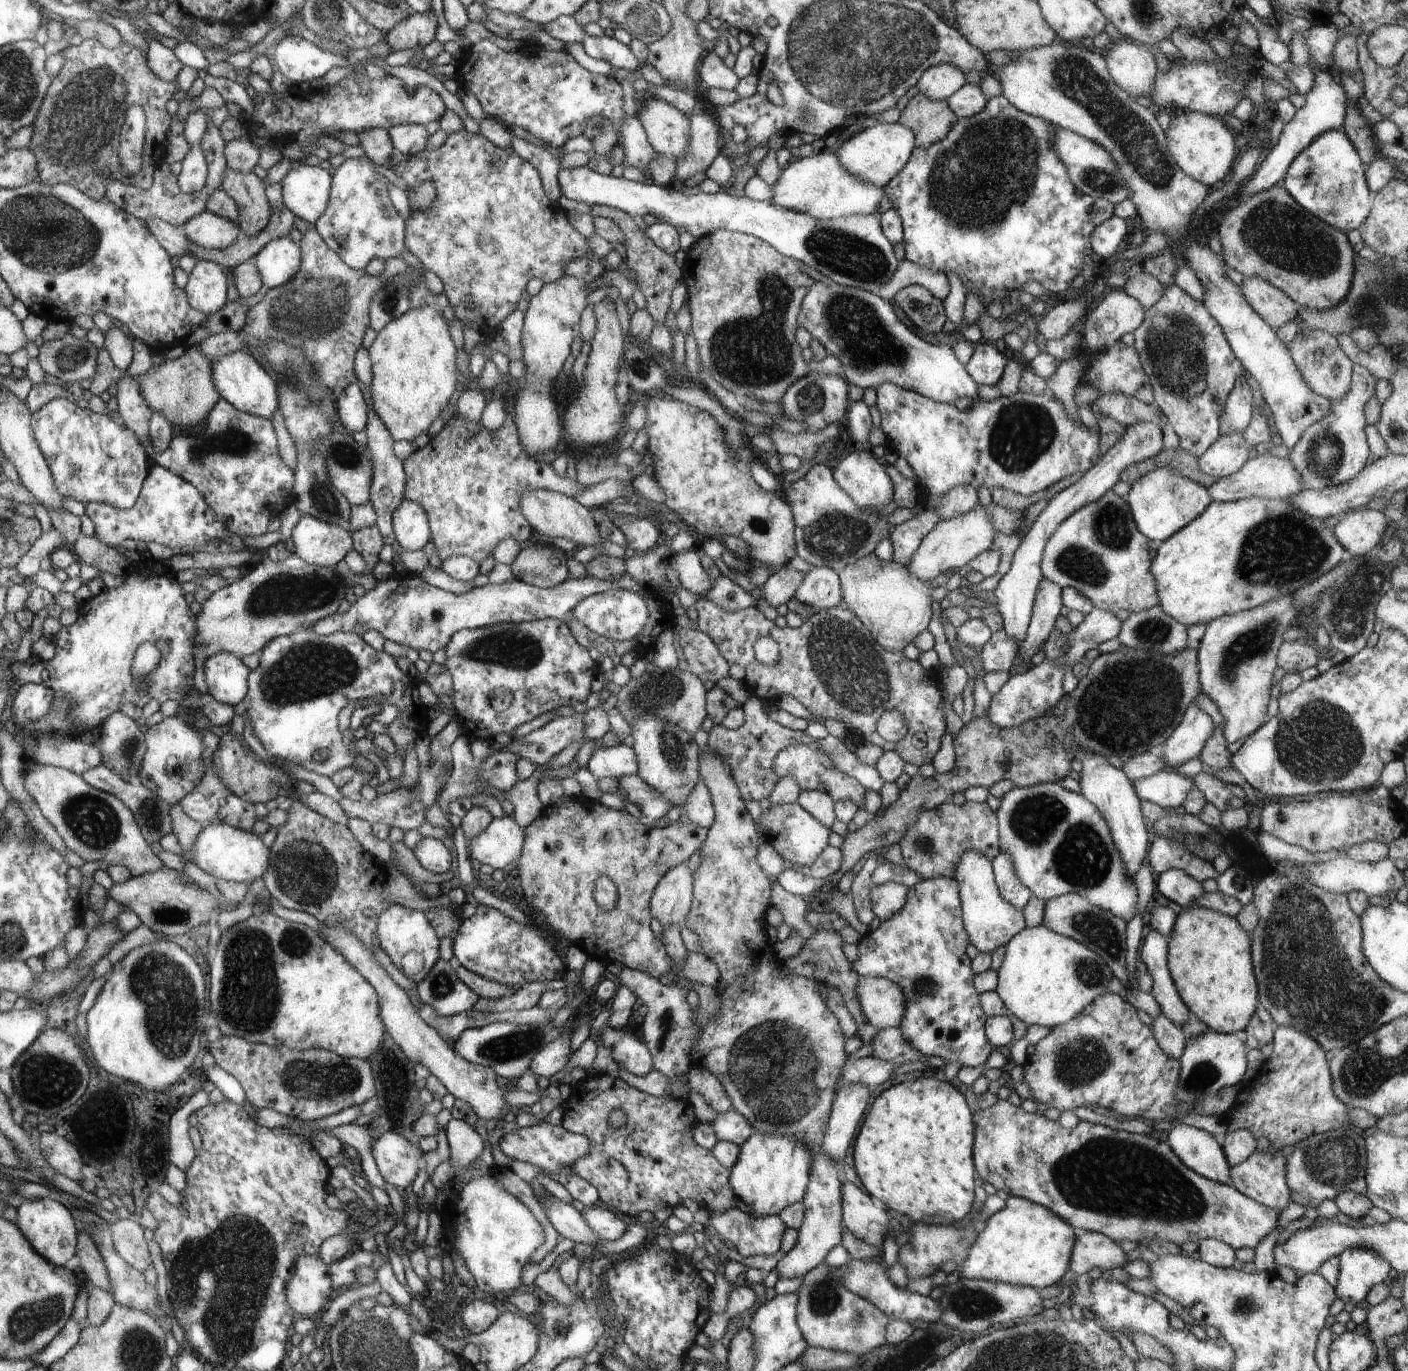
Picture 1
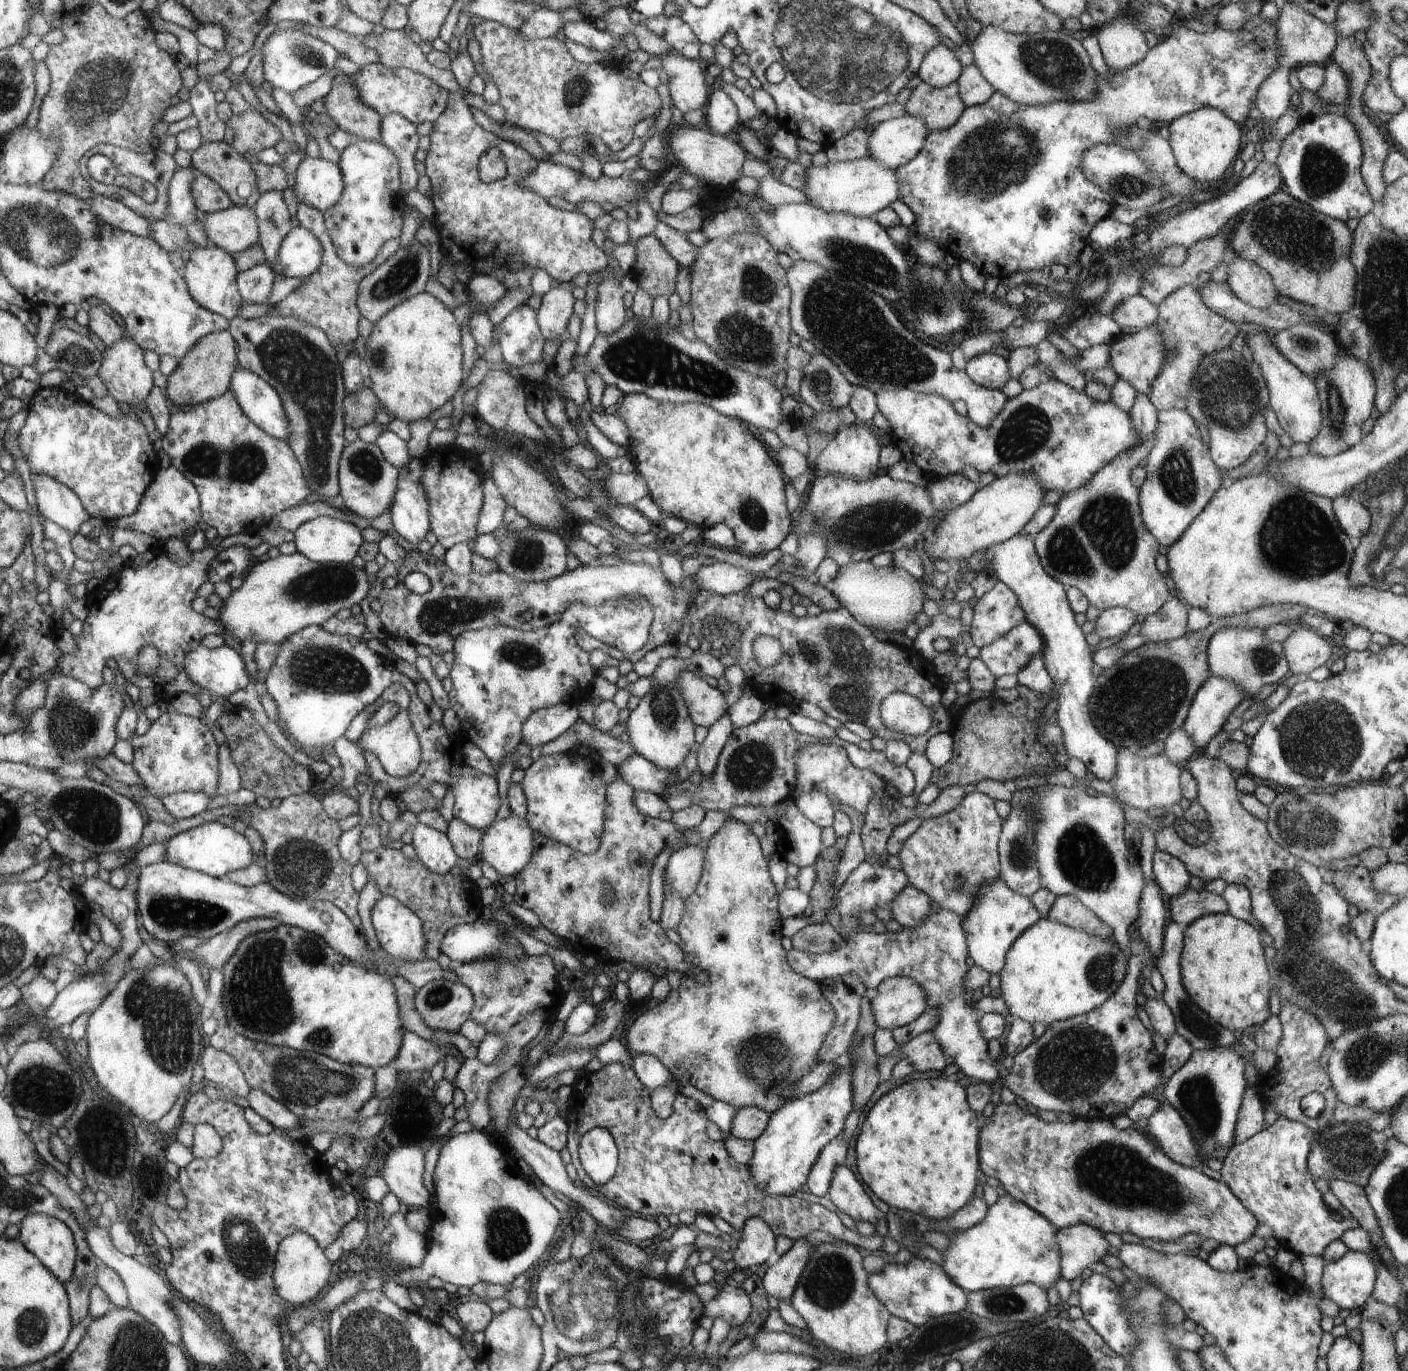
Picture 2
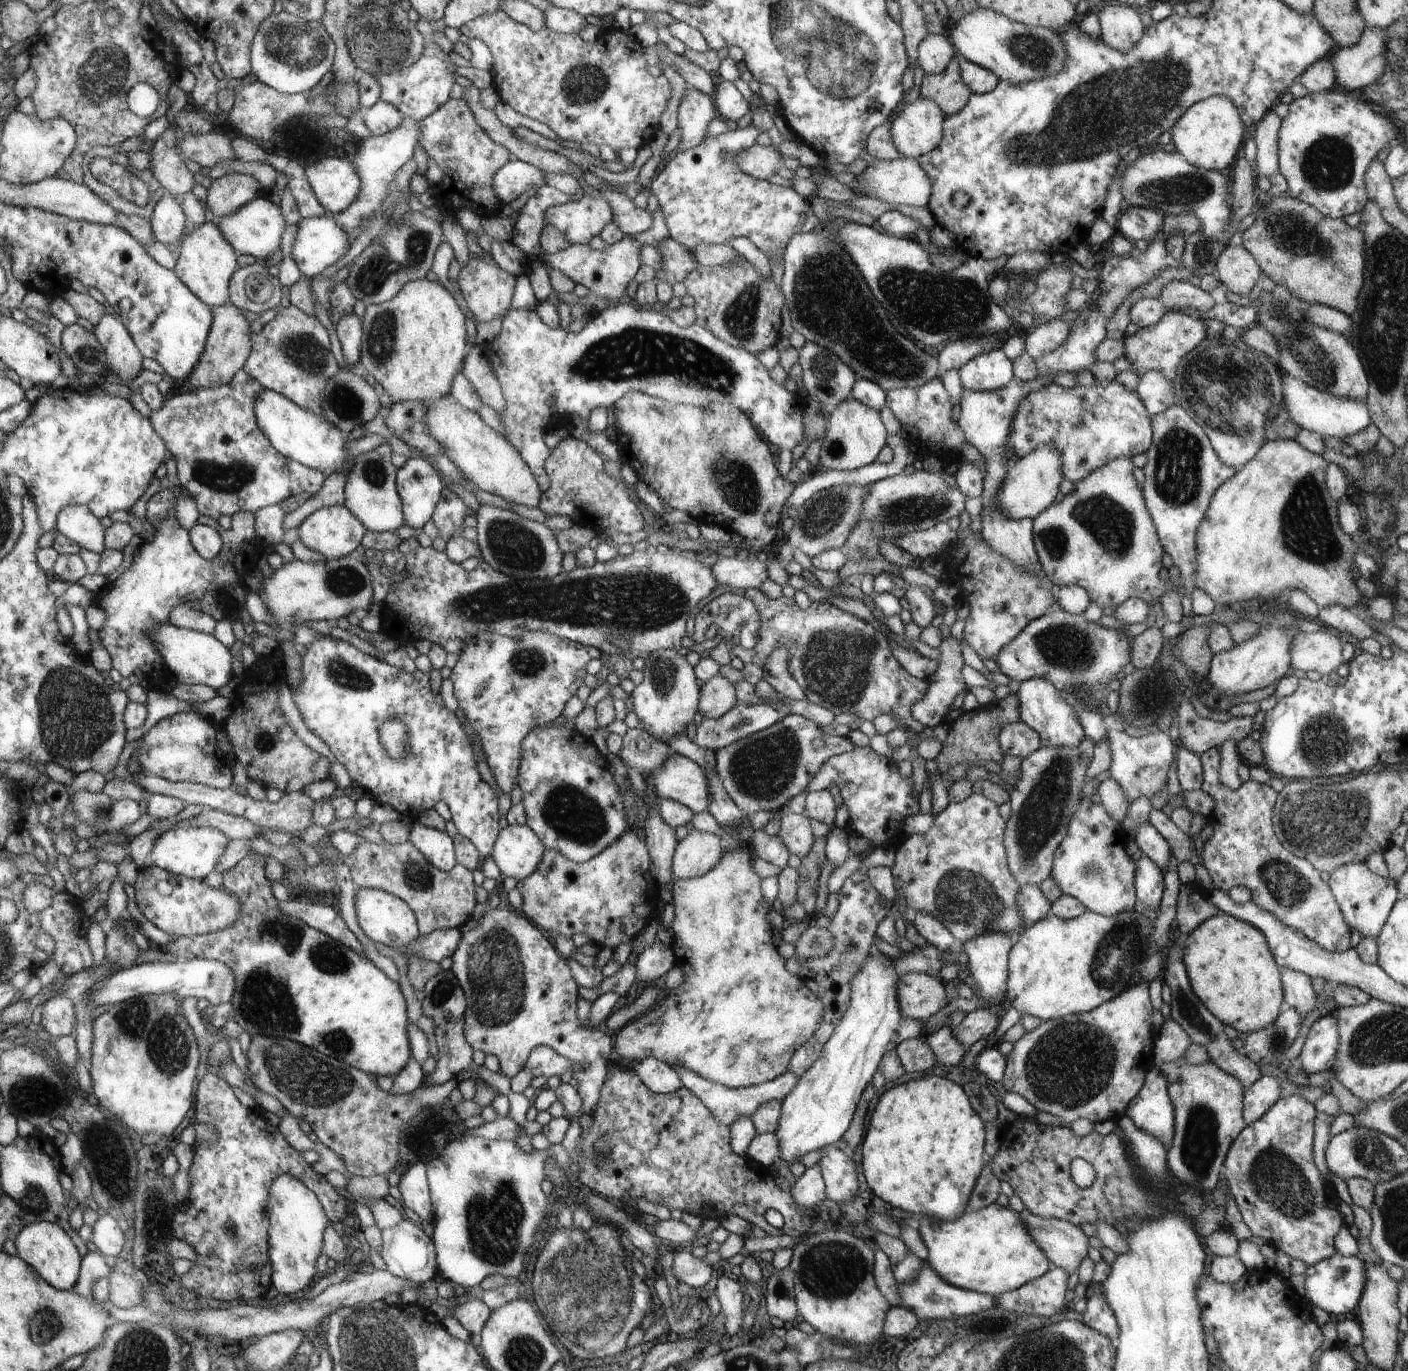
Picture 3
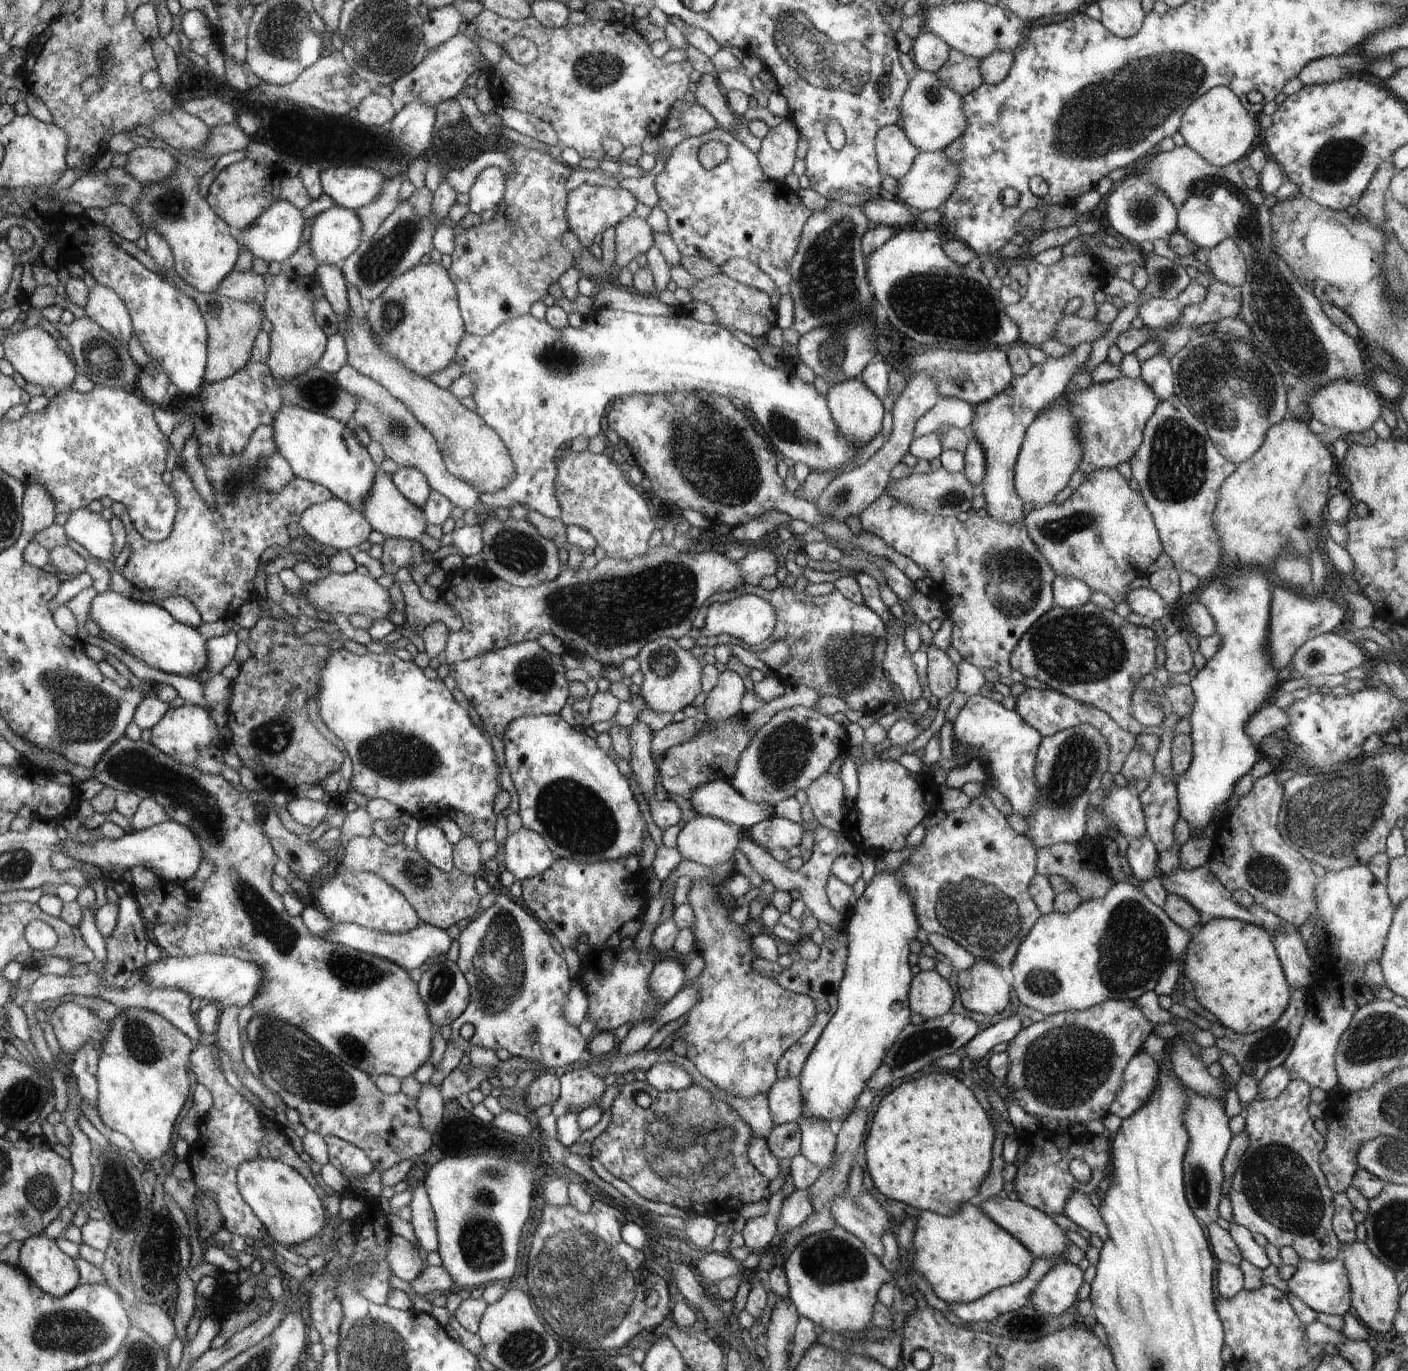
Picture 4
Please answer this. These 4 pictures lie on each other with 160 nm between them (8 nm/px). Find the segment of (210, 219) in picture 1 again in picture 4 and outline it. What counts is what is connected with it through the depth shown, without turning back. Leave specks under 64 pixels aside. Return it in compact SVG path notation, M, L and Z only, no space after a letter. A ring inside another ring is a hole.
M278 199L266 210L263 210L259 217L242 231L238 231L240 242L252 253L254 258L262 258L266 264L272 261L288 263L290 252L294 252L300 244L300 230L302 230L302 216L300 210L296 210L290 202Z

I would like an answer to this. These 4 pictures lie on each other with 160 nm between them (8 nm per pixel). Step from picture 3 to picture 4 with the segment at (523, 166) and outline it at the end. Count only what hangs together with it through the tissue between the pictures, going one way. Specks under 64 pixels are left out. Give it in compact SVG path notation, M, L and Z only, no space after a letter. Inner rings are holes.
M487 167L477 176L468 194L468 213L480 215L484 210L496 210L505 195L505 174L500 167Z

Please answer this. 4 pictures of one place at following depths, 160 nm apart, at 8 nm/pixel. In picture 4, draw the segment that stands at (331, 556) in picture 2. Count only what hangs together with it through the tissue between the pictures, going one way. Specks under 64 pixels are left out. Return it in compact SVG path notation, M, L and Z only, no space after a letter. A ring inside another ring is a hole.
M333 496L323 503L312 505L306 513L300 517L300 526L304 528L306 536L315 544L319 544L325 550L352 550L362 542L366 542L370 536L371 523L356 508L348 504L344 499Z

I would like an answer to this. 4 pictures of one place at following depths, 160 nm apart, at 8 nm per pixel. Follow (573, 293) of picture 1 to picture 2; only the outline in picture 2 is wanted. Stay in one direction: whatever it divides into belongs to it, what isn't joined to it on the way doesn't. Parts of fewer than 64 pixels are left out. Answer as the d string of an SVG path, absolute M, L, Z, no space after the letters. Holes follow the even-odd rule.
M551 287L542 295L540 308L536 311L536 322L543 331L544 340L558 340L566 332L566 324L574 314L574 296L566 288Z

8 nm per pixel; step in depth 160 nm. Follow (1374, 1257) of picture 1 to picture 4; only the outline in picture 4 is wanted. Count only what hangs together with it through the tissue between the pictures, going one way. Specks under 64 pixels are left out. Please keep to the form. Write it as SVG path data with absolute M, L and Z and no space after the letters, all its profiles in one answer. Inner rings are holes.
M1340 1256L1329 1261L1305 1261L1300 1259L1296 1265L1284 1265L1278 1267L1281 1277L1288 1282L1289 1291L1297 1296L1306 1306L1314 1312L1326 1312L1326 1314L1338 1314L1348 1317L1351 1307L1351 1290L1348 1271Z

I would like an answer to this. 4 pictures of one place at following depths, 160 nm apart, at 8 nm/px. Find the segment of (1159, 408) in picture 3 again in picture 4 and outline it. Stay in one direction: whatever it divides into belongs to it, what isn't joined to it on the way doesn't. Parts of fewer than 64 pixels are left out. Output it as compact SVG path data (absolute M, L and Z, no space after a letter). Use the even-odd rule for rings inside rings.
M1157 352L1141 363L1139 378L1155 392L1159 402L1174 396L1173 368L1170 359L1162 354Z

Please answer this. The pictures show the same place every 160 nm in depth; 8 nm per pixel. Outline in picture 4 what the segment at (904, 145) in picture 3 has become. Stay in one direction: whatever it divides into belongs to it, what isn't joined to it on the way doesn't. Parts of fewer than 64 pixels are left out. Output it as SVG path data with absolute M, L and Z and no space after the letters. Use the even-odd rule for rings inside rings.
M916 70L911 86L902 100L902 116L897 125L920 151L943 151L967 127L962 97L944 86L934 73Z

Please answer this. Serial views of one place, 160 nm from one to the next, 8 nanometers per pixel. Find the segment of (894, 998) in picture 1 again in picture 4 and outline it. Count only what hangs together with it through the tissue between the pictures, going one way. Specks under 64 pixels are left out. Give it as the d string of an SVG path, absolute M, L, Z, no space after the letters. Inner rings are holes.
M936 970L916 973L911 986L911 1009L927 1019L941 1017L954 1004L954 991Z

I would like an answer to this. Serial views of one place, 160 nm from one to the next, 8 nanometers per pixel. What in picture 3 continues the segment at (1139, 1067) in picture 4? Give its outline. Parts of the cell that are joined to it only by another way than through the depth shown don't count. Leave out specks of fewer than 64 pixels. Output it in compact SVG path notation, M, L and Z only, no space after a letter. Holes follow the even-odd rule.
M1157 1066L1145 1074L1144 1084L1128 1103L1125 1116L1138 1130L1157 1138L1169 1149L1175 1133L1174 1105L1167 1091L1166 1077Z

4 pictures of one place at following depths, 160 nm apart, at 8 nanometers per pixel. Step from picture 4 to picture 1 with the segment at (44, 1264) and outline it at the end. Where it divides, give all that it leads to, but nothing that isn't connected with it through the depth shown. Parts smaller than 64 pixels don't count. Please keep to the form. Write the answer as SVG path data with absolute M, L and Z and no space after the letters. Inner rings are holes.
M36 1198L24 1200L18 1208L18 1220L16 1226L28 1239L28 1242L36 1252L47 1259L54 1266L68 1266L76 1259L76 1248L79 1244L79 1225L71 1212L64 1204L52 1200L52 1198Z

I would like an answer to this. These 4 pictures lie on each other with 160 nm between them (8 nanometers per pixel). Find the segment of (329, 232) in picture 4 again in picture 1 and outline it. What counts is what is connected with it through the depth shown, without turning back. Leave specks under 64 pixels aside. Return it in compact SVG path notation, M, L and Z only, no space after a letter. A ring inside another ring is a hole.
M290 236L274 238L252 260L259 268L265 289L272 289L290 282L300 272L303 248Z

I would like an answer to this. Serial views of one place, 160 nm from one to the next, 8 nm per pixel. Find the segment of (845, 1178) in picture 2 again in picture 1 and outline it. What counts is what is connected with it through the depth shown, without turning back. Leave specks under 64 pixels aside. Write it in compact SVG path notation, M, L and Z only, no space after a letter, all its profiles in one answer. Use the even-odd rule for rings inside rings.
M843 1184L843 1223L858 1240L880 1248L888 1234L890 1216L884 1208L874 1206L874 1200L858 1186Z

